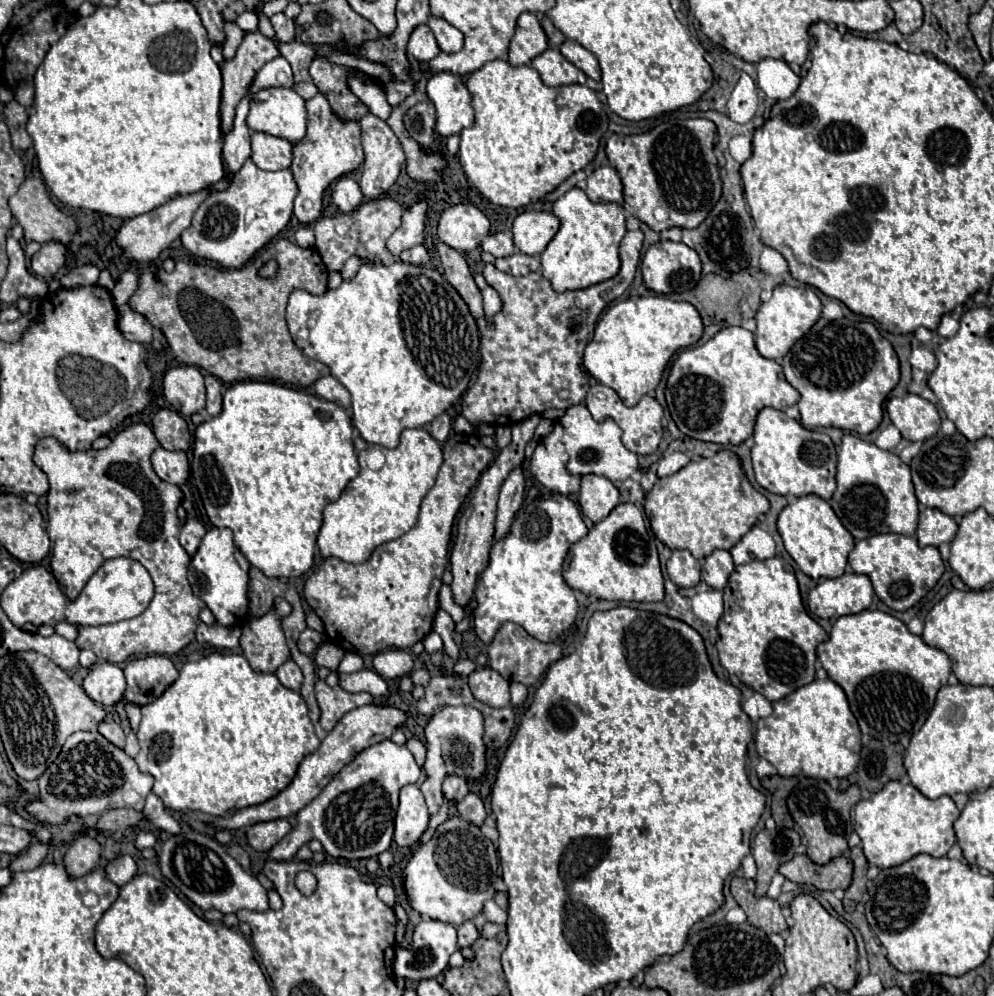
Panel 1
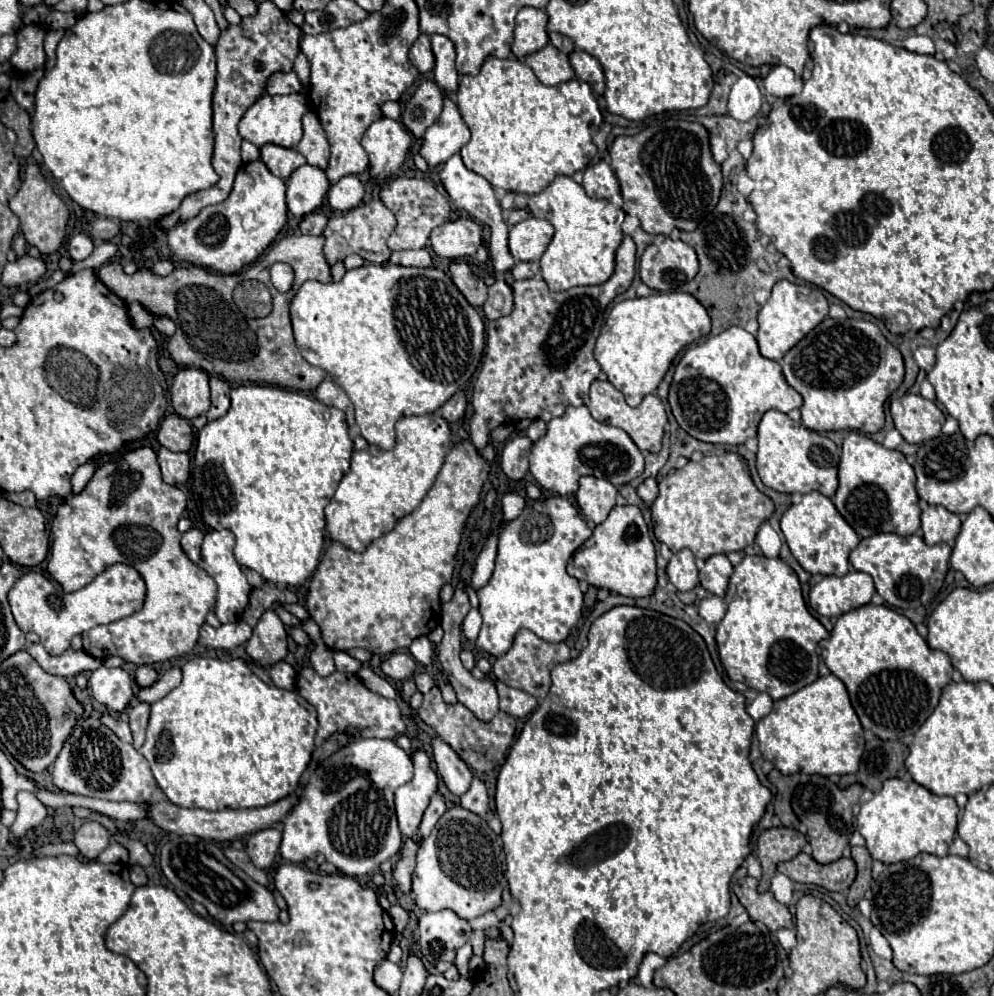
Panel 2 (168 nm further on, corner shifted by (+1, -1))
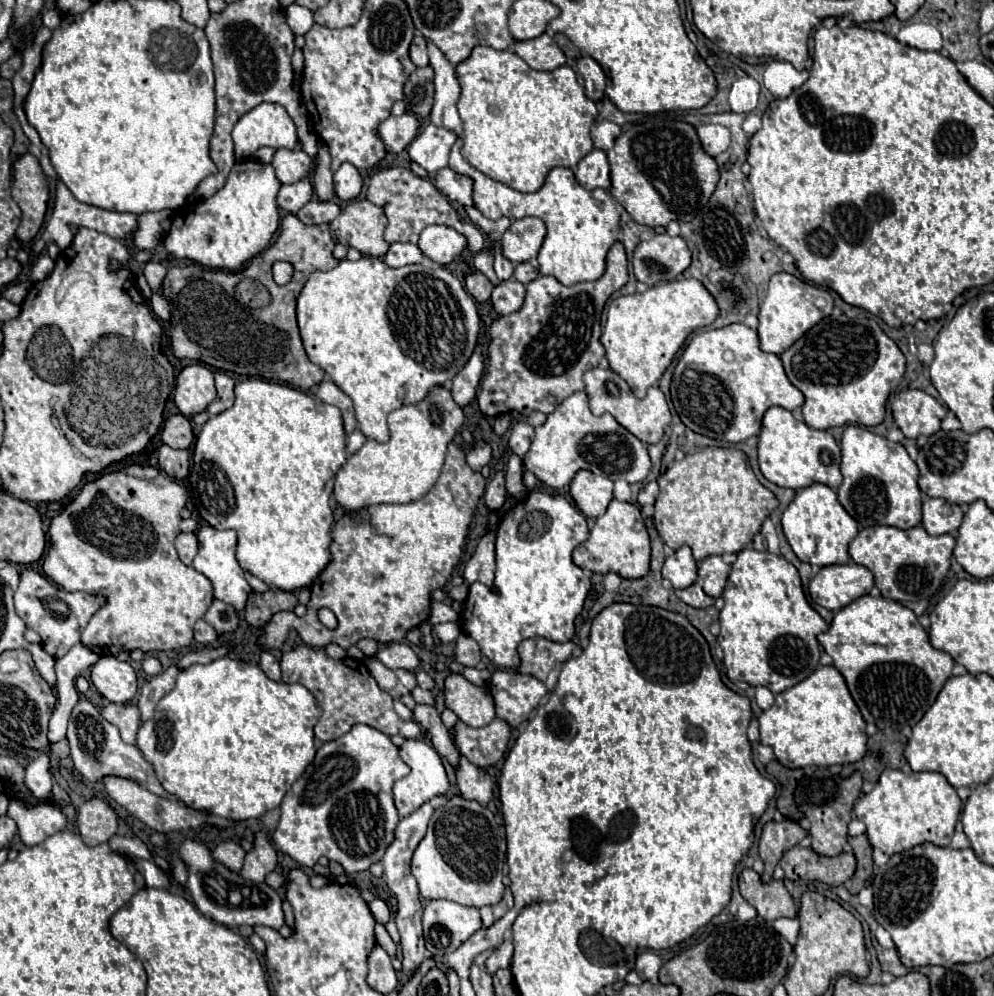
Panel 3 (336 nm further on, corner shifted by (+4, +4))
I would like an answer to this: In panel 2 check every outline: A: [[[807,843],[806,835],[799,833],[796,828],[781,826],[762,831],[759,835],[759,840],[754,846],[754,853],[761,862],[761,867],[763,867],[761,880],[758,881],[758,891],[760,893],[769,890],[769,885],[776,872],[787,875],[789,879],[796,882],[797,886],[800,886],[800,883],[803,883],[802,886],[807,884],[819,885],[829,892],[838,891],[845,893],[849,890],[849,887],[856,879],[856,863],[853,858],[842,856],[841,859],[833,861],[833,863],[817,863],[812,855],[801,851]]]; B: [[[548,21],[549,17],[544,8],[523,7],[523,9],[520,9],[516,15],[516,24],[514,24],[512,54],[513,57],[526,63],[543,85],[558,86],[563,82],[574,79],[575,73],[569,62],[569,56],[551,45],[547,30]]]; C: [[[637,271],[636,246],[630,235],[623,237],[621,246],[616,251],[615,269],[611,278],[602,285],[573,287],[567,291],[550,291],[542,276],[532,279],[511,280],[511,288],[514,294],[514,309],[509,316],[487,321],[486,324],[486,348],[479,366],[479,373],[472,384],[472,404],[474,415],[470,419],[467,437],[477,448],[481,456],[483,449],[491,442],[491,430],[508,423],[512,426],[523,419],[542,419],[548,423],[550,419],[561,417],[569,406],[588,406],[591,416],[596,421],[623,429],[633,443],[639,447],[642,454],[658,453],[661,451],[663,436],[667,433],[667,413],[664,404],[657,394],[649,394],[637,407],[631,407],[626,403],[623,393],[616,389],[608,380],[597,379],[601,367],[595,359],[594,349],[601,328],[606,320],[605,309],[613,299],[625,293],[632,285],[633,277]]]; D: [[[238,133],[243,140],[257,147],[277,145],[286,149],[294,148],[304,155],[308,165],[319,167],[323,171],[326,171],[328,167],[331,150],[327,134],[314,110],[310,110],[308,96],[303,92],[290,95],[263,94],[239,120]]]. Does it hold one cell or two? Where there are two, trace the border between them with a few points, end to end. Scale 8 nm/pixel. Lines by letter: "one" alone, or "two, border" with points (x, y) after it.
A: two, border (801, 852), (799, 851), (788, 860), (783, 860), (777, 866), (778, 871)
B: two, border (549, 42), (541, 48), (526, 54), (521, 59)
C: two, border (596, 378), (589, 386), (588, 405)
D: two, border (309, 110), (301, 118), (302, 136), (294, 148)

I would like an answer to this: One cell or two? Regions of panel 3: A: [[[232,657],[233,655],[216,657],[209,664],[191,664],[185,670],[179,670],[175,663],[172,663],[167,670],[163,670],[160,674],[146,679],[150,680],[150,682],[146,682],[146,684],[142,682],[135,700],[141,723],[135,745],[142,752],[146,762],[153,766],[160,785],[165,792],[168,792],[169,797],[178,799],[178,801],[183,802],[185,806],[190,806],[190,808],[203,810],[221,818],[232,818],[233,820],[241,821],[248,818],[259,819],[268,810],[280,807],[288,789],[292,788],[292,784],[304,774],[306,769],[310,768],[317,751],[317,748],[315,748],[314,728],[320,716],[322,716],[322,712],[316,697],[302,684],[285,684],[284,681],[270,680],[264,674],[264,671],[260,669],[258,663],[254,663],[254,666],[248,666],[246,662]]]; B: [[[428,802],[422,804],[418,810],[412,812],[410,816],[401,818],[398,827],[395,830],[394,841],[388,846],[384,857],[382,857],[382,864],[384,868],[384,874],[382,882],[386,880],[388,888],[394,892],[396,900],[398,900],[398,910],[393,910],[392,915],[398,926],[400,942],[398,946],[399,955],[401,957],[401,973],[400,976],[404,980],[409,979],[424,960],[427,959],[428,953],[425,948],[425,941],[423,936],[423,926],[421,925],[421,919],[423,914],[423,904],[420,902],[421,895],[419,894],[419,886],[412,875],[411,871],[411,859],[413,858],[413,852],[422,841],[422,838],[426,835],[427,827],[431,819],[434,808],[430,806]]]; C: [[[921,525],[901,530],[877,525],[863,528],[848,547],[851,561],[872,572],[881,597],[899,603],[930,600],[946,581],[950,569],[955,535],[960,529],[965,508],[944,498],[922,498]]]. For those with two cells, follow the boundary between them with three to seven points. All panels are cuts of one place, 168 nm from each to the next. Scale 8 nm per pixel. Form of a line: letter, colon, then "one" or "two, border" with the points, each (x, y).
A: two, border (181, 670), (175, 677), (172, 687), (155, 704), (152, 716), (141, 723)
B: one
C: two, border (921, 524), (931, 535), (949, 533), (953, 536)

